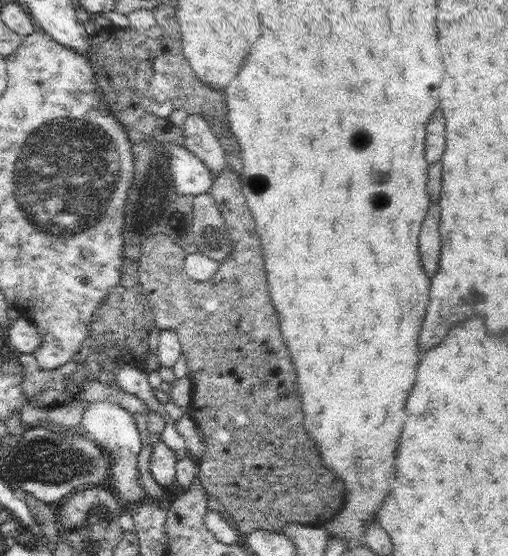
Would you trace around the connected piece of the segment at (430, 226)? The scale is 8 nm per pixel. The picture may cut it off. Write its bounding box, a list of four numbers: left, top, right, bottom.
[418,202,441,279]

